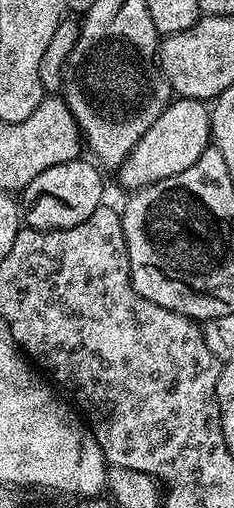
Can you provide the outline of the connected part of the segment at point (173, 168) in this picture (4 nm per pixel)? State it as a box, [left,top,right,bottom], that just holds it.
[119,97,213,192]

